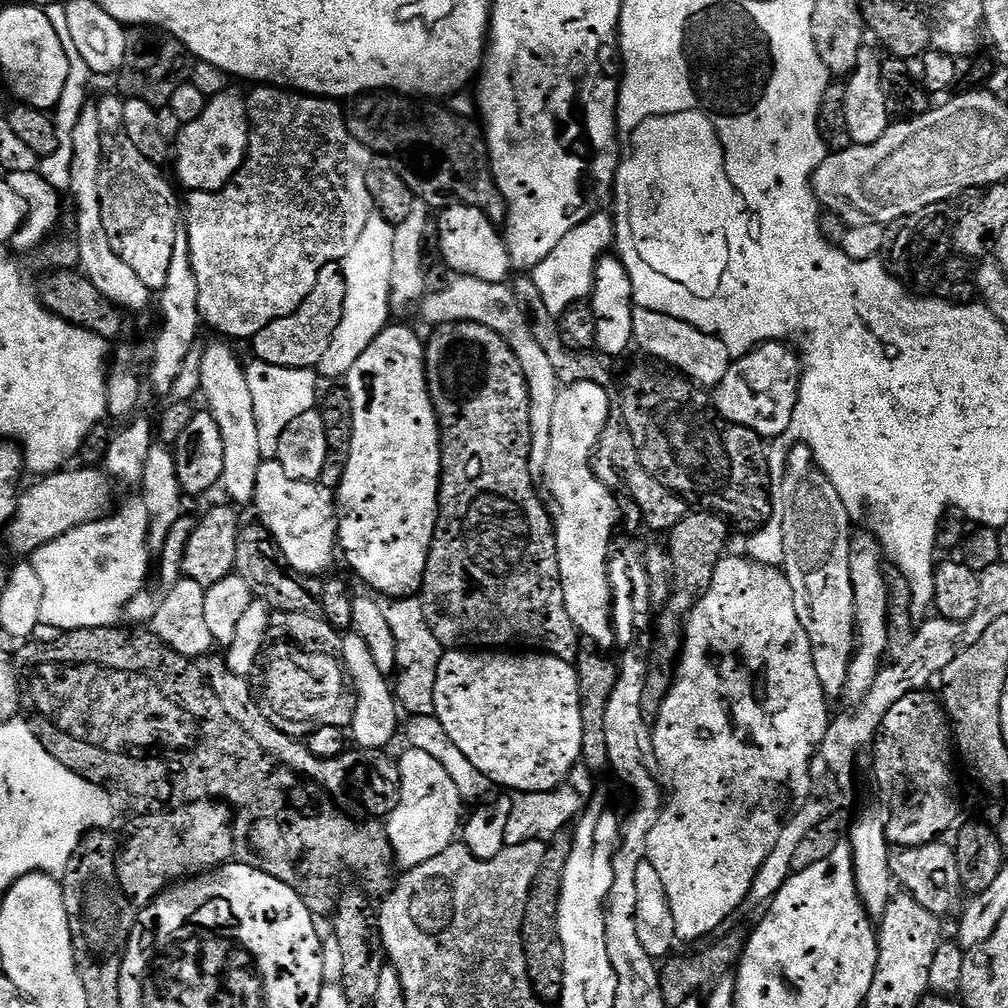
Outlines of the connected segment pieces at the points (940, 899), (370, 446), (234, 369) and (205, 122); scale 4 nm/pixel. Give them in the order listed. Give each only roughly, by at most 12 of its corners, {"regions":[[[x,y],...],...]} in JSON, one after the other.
{"regions":[[[953,845],[896,848],[893,881],[938,918],[966,893]],[[389,323],[349,370],[338,548],[384,598],[440,513],[426,344]],[[229,345],[201,358],[202,396],[222,433],[222,489],[256,499],[258,422]],[[209,99],[174,141],[188,192],[220,192],[248,155],[248,105]]]}

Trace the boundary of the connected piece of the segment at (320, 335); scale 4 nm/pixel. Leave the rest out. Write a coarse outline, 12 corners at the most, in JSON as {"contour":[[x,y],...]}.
{"contour":[[322,266],[302,306],[252,337],[255,359],[319,369],[346,306]]}

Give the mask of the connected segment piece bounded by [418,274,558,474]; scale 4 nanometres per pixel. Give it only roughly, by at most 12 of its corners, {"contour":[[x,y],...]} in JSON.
{"contour":[[453,275],[419,301],[431,326],[467,320],[512,347],[528,384],[533,473],[550,454],[554,367],[507,283]]}

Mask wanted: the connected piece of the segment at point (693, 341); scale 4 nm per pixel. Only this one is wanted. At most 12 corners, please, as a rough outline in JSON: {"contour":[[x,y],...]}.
{"contour":[[633,307],[637,349],[705,390],[734,358],[718,338]]}

